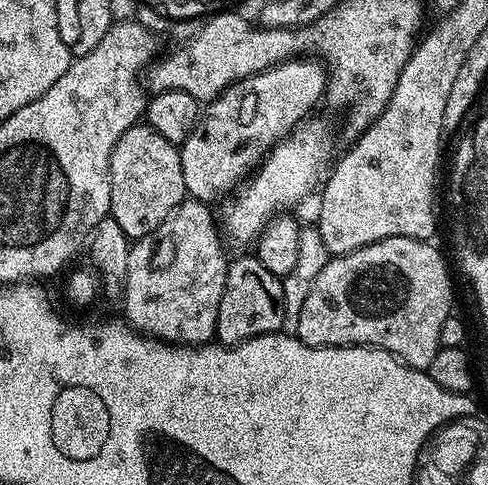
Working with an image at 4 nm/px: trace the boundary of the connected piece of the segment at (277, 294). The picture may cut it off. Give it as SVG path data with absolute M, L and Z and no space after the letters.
M256 256L232 259L225 277L223 300L219 300L216 341L223 346L238 346L264 334L275 334L281 330L285 319L282 279L276 278Z

